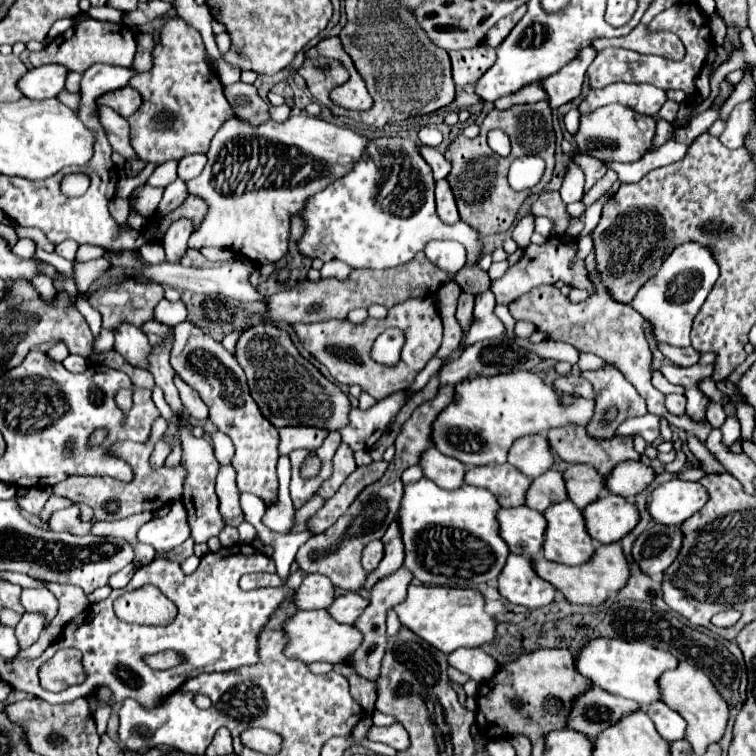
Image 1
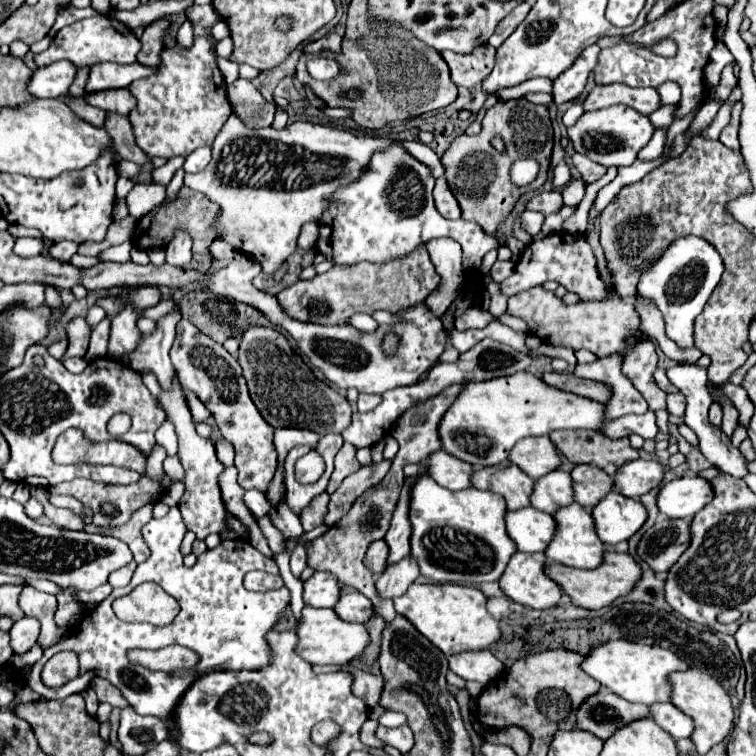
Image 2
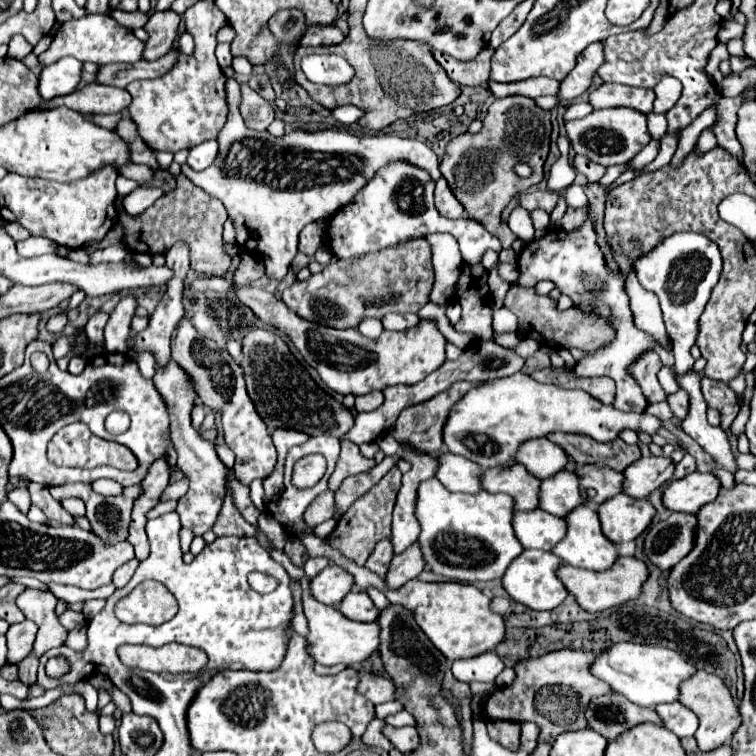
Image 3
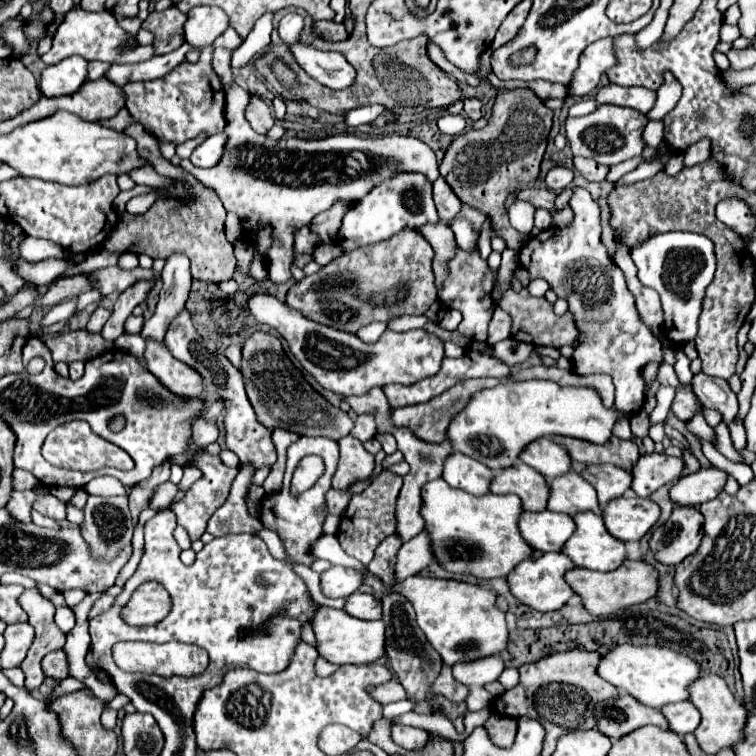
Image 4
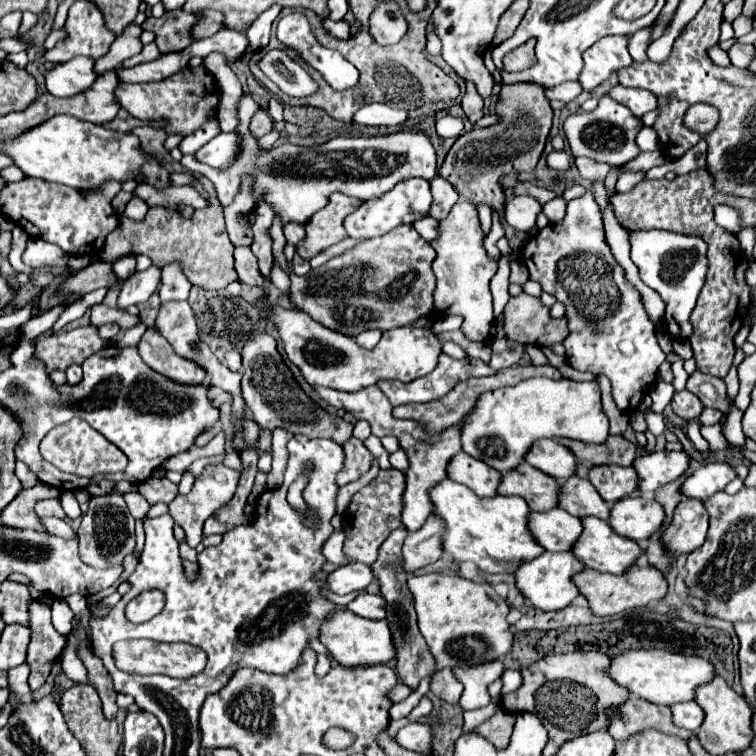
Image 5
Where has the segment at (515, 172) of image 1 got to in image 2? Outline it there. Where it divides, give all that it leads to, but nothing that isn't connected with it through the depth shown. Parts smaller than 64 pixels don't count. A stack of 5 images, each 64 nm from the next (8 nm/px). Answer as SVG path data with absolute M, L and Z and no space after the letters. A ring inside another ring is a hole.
M524 158L524 160L518 160L518 162L512 164L510 178L518 188L522 188L522 186L528 186L528 184L532 184L536 180L538 170L540 170L540 164L536 160Z

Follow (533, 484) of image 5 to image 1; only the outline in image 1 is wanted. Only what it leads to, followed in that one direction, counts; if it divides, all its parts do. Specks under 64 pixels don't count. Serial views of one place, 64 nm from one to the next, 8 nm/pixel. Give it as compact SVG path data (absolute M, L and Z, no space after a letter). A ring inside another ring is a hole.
M506 462L468 468L464 474L464 484L490 490L502 508L510 508L524 504L524 494L530 486L530 478Z

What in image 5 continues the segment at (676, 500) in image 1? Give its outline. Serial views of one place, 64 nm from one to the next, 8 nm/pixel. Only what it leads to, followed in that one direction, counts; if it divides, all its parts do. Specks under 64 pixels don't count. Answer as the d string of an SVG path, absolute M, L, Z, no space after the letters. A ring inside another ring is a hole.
M706 462L686 478L686 482L680 486L680 492L686 498L708 500L716 492L724 490L724 486L734 478L736 474L726 462Z

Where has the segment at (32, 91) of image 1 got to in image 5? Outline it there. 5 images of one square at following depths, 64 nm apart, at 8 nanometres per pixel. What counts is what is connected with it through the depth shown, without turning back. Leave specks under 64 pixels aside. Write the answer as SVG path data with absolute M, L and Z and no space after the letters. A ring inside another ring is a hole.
M76 56L54 66L52 70L46 70L46 92L52 96L74 96L78 92L84 92L92 86L92 80L96 80L92 66L92 58Z

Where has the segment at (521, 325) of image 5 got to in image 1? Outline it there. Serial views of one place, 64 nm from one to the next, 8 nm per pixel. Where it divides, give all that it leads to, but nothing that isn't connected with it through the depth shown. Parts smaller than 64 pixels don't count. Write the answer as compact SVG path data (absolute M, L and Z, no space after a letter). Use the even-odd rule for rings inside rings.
M594 251L590 252L585 259L585 267L588 270L595 293L588 296L580 304L572 304L566 296L560 294L558 288L554 286L538 286L530 290L528 294L520 296L514 300L508 308L510 314L516 320L528 320L538 326L538 330L544 330L552 336L552 340L568 342L580 352L592 352L600 358L604 358L608 364L616 366L630 384L636 386L640 396L646 400L648 412L656 414L660 418L668 418L668 410L664 406L664 394L658 392L650 384L650 362L652 354L644 336L644 318L630 306L630 304L620 304L608 296L608 292L601 283L600 272L596 270L596 261Z

